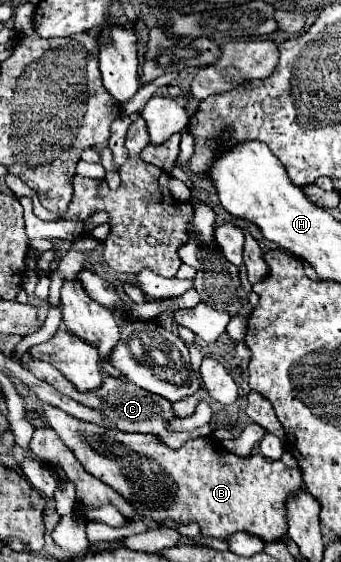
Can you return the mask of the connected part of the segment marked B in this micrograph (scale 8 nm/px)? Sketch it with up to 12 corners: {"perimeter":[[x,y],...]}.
{"perimeter":[[42,411],[84,469],[156,523],[286,535],[302,471],[210,437]]}

